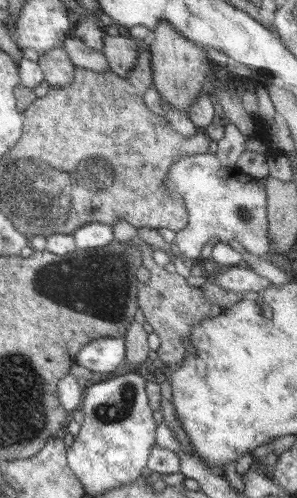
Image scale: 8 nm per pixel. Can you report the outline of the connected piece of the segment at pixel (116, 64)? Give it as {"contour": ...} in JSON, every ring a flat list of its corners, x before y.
{"contour":[[125,32,118,36,106,33,100,51,108,60,109,69,120,78,126,77,138,62,138,40,127,36]]}

